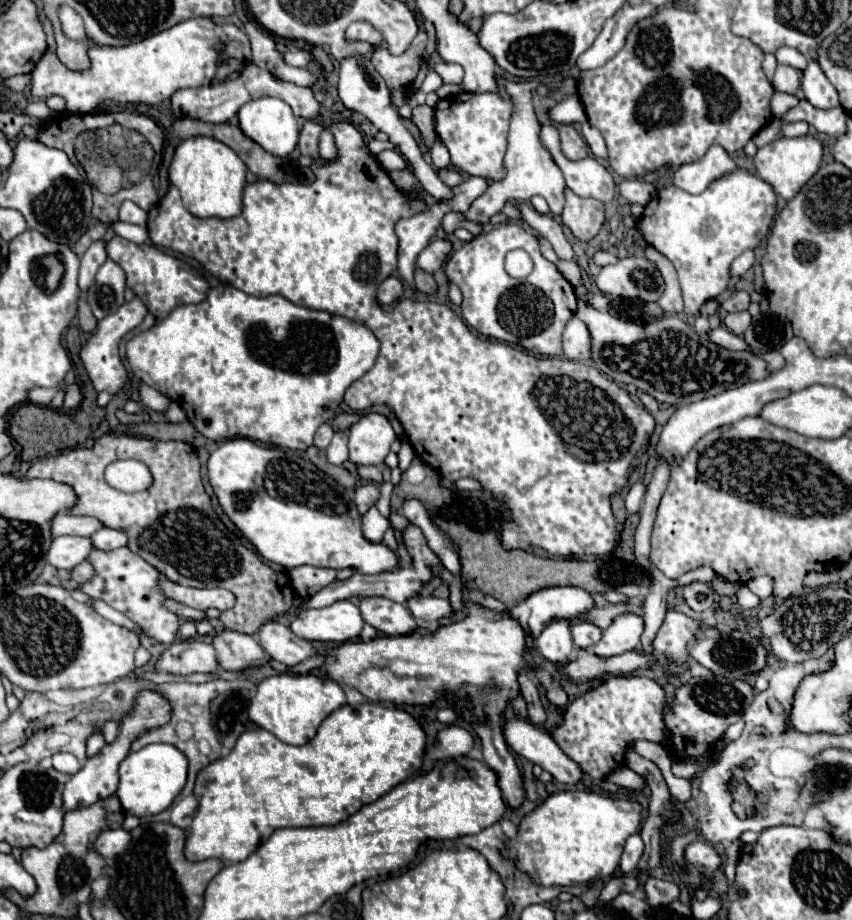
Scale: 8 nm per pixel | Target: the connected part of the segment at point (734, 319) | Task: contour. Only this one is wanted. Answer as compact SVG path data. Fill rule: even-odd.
M743 310L743 312L733 312L733 314L727 314L727 318L723 320L725 322L725 326L731 330L731 332L735 332L735 334L743 334L745 332L745 328L751 324L751 314L747 312L747 310Z

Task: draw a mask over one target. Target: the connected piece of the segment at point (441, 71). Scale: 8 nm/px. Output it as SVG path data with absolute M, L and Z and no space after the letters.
M439 62L435 64L435 72L443 78L443 82L449 82L449 84L461 84L463 80L463 68L459 64Z

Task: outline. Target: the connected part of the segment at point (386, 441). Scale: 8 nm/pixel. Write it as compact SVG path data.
M365 414L349 428L349 460L363 466L379 466L389 454L393 440L395 432L383 414Z

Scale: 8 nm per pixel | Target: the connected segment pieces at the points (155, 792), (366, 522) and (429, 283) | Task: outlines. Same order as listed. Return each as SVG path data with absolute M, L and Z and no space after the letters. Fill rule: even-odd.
M149 744L139 752L131 752L119 764L117 796L127 814L137 818L155 816L171 806L187 780L187 758L173 744Z
M373 504L363 516L361 516L361 528L363 528L363 536L371 542L381 542L385 530L389 528L389 520L377 510L377 506Z
M417 270L417 272L415 272L415 284L417 284L419 292L425 292L425 294L429 294L429 296L437 294L437 284L435 284L433 276L427 274L427 272L423 272L423 270Z

